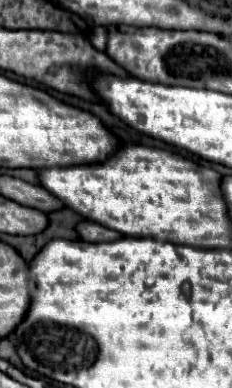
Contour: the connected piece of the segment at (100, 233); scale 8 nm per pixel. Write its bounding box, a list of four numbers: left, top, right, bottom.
[76,221,122,241]

